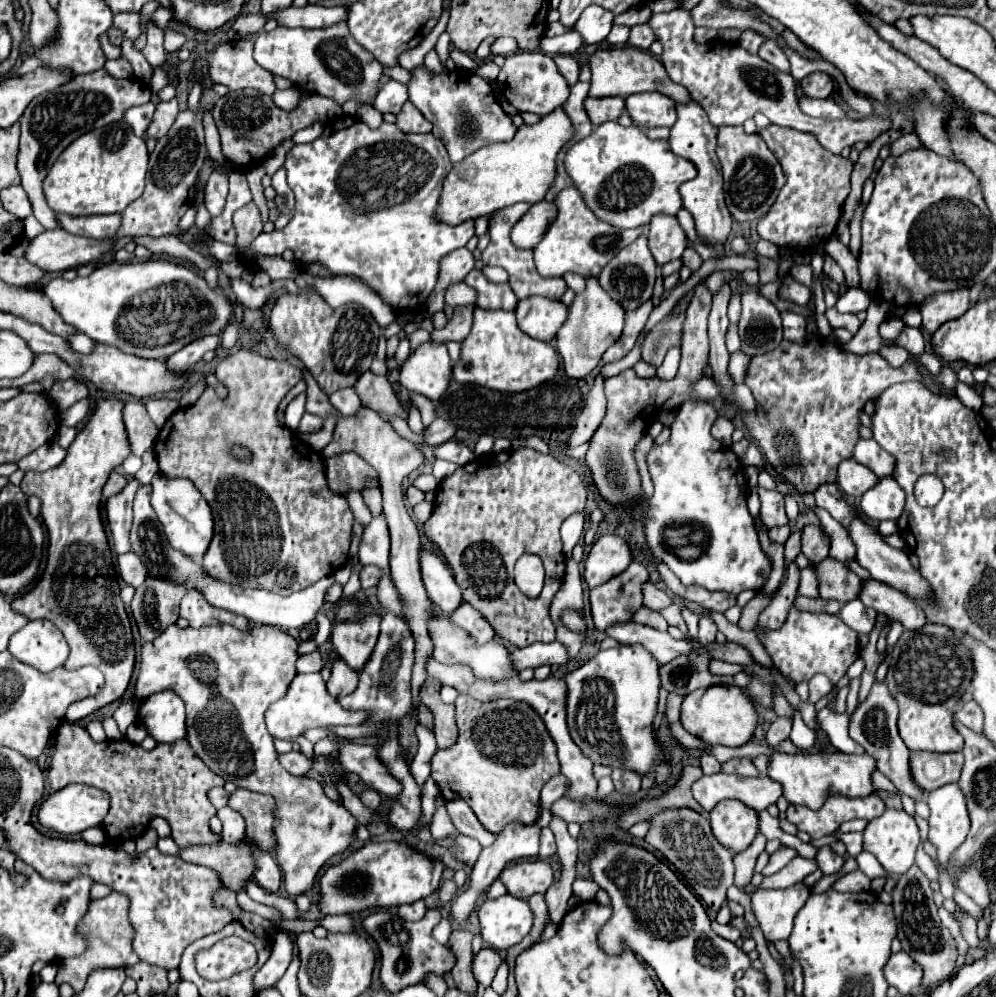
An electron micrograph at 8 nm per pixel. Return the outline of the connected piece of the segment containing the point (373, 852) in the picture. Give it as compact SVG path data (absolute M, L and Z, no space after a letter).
M396 841L366 843L350 857L328 867L320 875L318 909L322 915L342 915L414 903L438 889L442 881L442 871L444 871L442 861L434 861L424 853L410 849L402 843Z

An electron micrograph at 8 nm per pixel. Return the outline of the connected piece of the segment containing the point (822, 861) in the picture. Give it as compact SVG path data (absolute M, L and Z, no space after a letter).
M820 847L818 855L816 855L816 861L818 861L818 867L824 871L824 875L838 873L844 865L844 859L840 855L834 855L830 851L830 847Z

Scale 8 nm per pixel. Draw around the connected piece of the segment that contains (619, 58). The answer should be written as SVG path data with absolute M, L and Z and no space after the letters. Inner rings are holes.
M616 47L616 49L598 49L590 55L588 59L588 67L592 73L592 81L590 81L590 97L608 97L608 95L620 95L620 97L628 97L632 93L646 93L646 91L658 91L664 93L668 97L672 97L674 101L688 101L690 95L682 85L676 85L664 65L650 53L650 51L642 51L636 47Z

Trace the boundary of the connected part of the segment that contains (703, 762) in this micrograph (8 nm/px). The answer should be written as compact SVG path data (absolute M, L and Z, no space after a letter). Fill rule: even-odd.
M704 755L704 757L700 759L700 767L702 767L702 771L704 771L706 775L712 775L712 773L718 773L718 771L720 771L720 763L718 763L712 755Z

